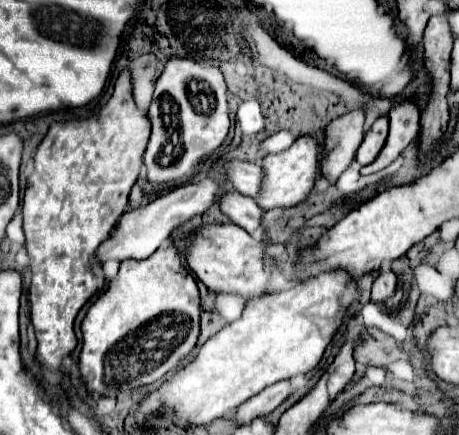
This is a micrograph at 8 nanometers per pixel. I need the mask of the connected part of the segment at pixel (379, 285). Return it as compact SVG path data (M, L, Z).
M383 270L379 274L379 278L373 282L373 292L371 292L371 300L381 304L385 302L393 292L395 292L395 286L397 286L397 276L391 272L391 270Z

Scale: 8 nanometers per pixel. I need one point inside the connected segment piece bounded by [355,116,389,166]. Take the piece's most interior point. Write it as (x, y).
(374, 140)

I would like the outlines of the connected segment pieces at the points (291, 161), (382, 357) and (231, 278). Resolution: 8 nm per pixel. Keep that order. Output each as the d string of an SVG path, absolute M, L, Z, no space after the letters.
M301 136L293 142L291 148L277 152L277 154L269 154L265 156L265 180L261 186L259 196L255 198L259 206L263 206L265 210L277 208L277 206L295 206L299 202L303 202L315 186L315 180L319 176L319 144L313 136Z
M363 328L361 342L355 348L355 360L365 366L387 368L391 362L405 358L407 354L397 340L379 328Z
M207 224L199 226L195 232L195 240L187 252L187 264L195 272L195 276L213 292L239 294L249 298L253 294L261 294L269 286L271 272L265 266L265 244L255 240L237 224Z

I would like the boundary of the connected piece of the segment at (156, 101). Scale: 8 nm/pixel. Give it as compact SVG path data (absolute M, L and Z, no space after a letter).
M187 58L169 60L155 82L155 94L147 116L151 122L151 138L145 150L147 180L151 184L163 184L191 176L199 160L213 154L229 132L227 86L223 74L215 66L191 62Z

